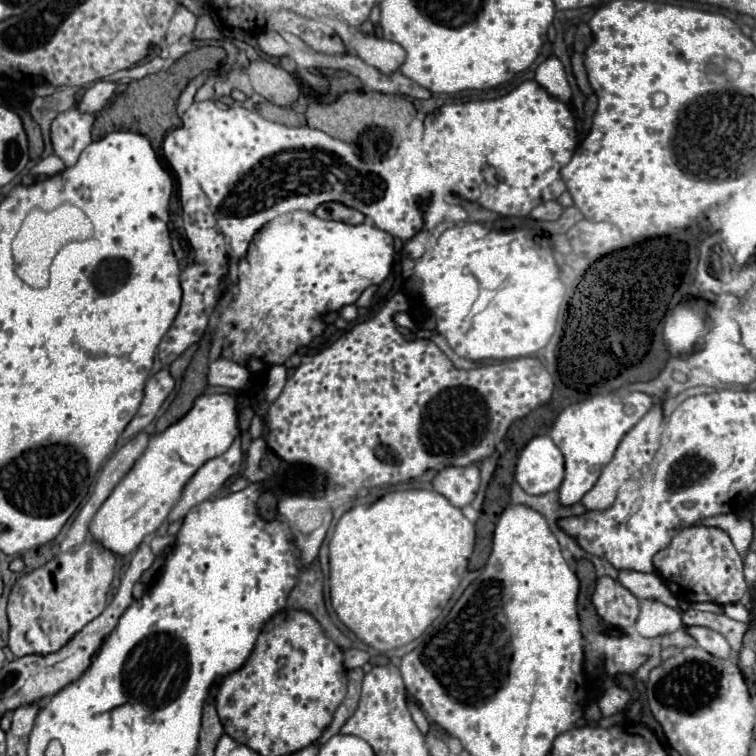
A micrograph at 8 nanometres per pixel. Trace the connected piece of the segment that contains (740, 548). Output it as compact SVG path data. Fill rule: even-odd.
M725 514L725 516L713 516L709 520L703 520L699 524L705 526L717 526L721 530L725 530L733 544L737 546L737 552L743 556L749 550L749 544L753 540L753 526L751 526L751 518L737 518L733 514Z

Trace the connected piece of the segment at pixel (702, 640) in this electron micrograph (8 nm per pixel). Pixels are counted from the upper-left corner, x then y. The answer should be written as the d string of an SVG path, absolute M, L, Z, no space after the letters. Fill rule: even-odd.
M689 628L689 634L697 640L697 644L701 648L705 648L711 656L717 656L717 658L729 658L729 642L725 640L725 636L721 636L719 632L715 630L709 630L709 628Z

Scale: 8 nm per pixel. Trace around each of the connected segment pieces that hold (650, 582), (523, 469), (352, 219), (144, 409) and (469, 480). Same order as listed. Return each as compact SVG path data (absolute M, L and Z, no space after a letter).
M621 570L619 572L619 582L639 600L641 598L653 598L653 600L659 600L659 602L663 602L663 604L667 604L667 606L681 612L681 608L677 608L677 598L669 592L665 582L655 574L641 574L641 572Z
M535 436L523 448L515 480L527 494L547 494L563 482L563 454L549 436Z
M325 202L325 204L315 208L315 214L319 218L325 218L325 220L341 220L341 222L347 222L347 224L365 222L365 216L359 210L349 208L349 206L341 204L341 202Z
M161 370L155 376L151 376L145 382L145 392L143 392L143 402L139 406L139 412L135 414L135 418L129 422L129 426L123 430L123 438L131 438L137 432L141 432L147 424L151 424L157 416L157 410L161 408L161 404L165 402L165 398L169 396L169 392L173 390L175 380L171 378L169 370Z
M475 464L465 468L457 468L457 466L443 468L441 472L435 474L433 488L441 492L453 506L461 504L463 508L473 502L479 490L479 468Z

